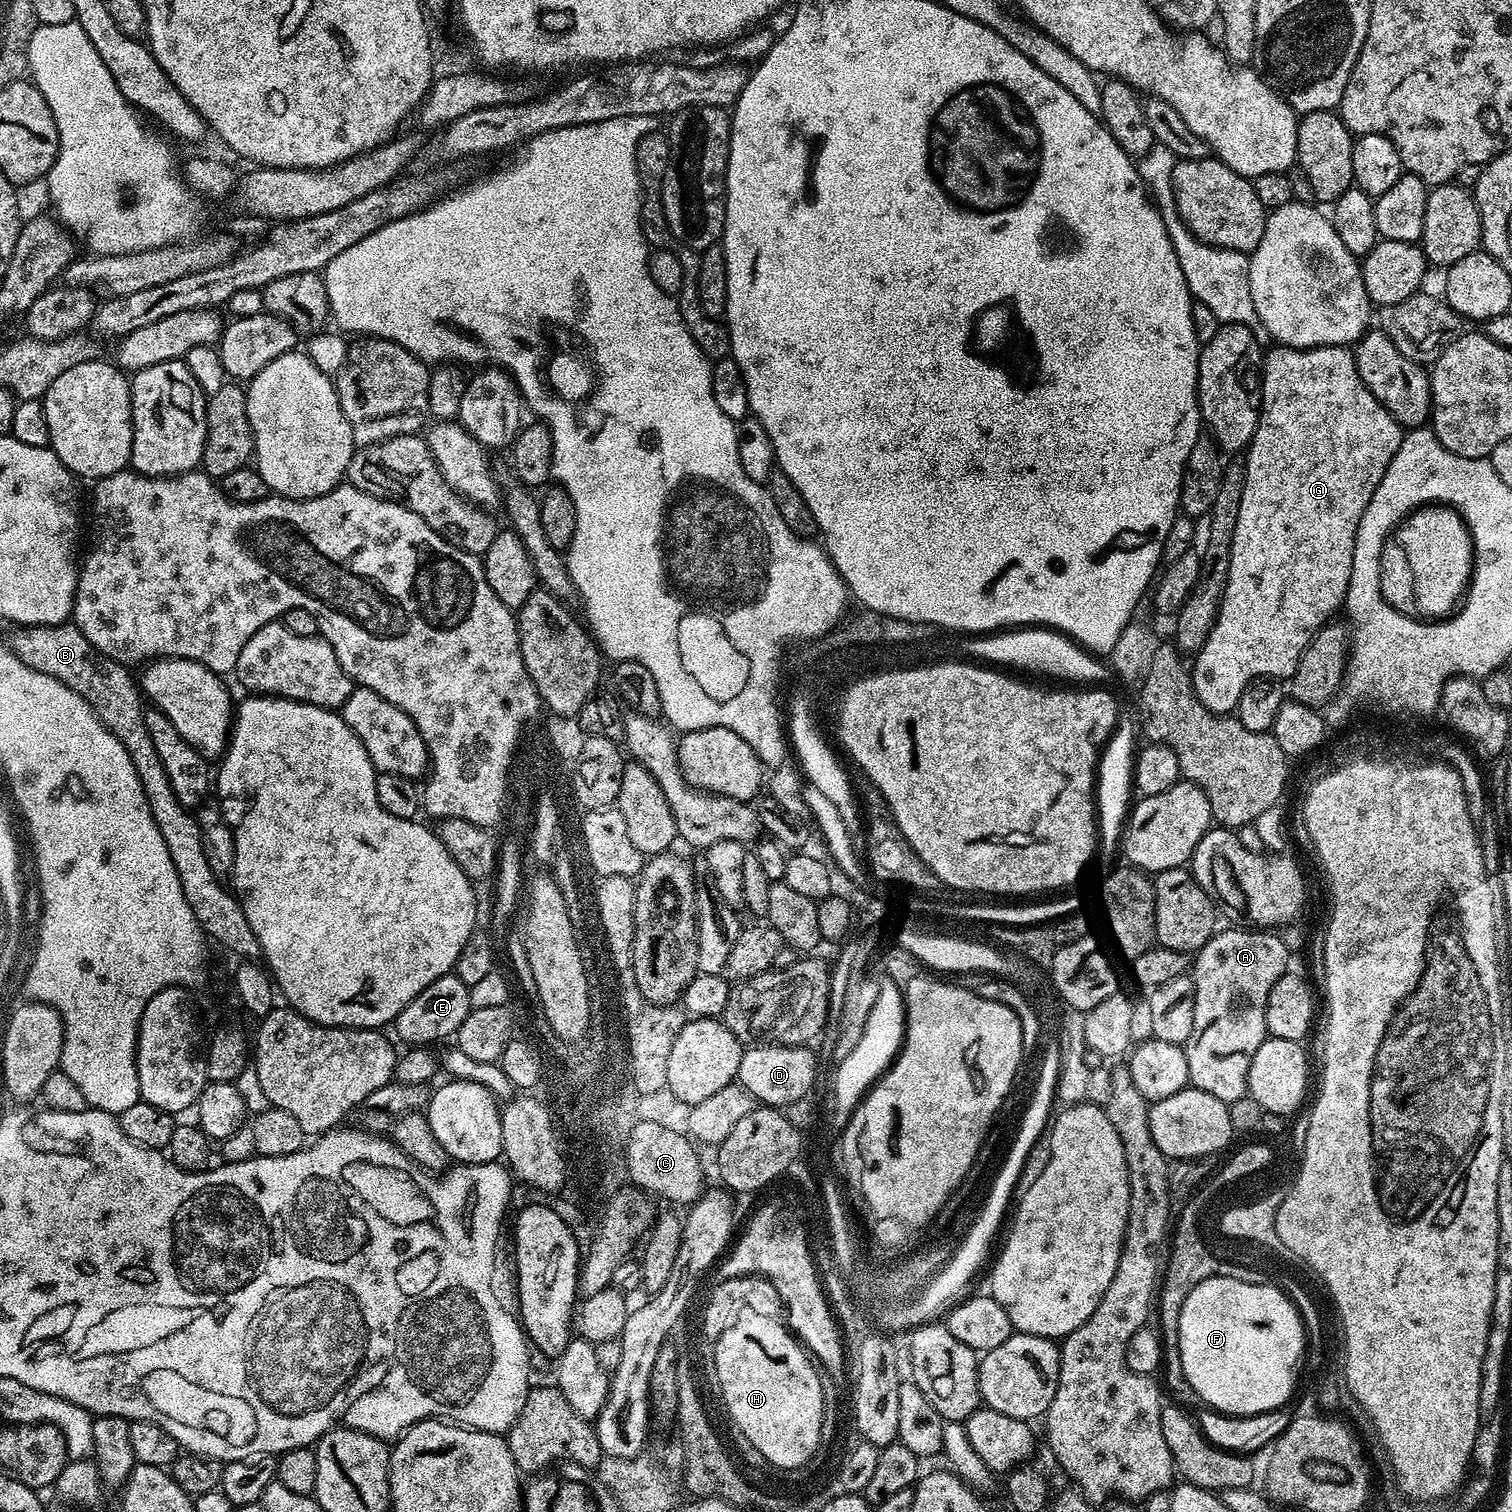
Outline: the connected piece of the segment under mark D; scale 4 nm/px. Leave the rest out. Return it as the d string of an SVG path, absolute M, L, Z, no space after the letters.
M761 1044L748 1046L740 1053L740 1065L736 1080L752 1096L753 1101L777 1110L783 1110L788 1103L796 1102L809 1095L816 1080L818 1056L811 1047Z

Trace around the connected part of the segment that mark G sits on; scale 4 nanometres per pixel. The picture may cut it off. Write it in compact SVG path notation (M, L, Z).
M1273 347L1273 352L1262 360L1262 391L1260 394L1260 421L1256 423L1256 433L1252 443L1246 449L1245 489L1242 490L1242 502L1238 511L1237 526L1234 527L1233 546L1230 550L1228 580L1223 588L1219 612L1213 622L1209 636L1199 652L1195 653L1193 664L1190 664L1192 685L1196 696L1211 712L1221 714L1235 713L1238 698L1242 698L1242 690L1254 680L1261 678L1291 678L1298 666L1301 654L1316 635L1319 628L1333 619L1336 611L1344 608L1346 590L1350 586L1350 566L1354 566L1354 534L1358 534L1358 522L1362 522L1362 514L1366 514L1366 506L1370 506L1370 498L1374 498L1374 490L1378 490L1378 482L1382 482L1382 474L1386 474L1386 466L1398 454L1398 446L1404 441L1401 426L1382 404L1374 398L1374 394L1362 382L1356 369L1355 355L1347 347L1331 348L1286 348Z

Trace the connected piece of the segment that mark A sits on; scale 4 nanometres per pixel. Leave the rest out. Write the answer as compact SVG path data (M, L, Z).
M1228 928L1225 932L1217 931L1215 935L1195 953L1190 975L1196 993L1194 994L1194 1030L1190 1030L1190 1038L1182 1045L1186 1054L1186 1067L1190 1069L1188 1083L1198 1090L1206 1090L1206 1094L1214 1094L1224 1104L1235 1105L1235 1100L1248 1096L1248 1071L1250 1062L1268 1036L1266 1026L1266 998L1270 998L1270 990L1274 990L1274 982L1289 971L1290 953L1283 945L1279 935L1268 930L1250 930L1244 928Z

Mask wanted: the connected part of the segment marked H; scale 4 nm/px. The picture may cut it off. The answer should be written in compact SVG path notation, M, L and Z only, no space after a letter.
M745 1312L723 1334L715 1337L713 1356L719 1385L723 1387L723 1395L728 1397L740 1427L767 1453L773 1466L779 1470L803 1469L819 1448L826 1396L820 1385L821 1373L800 1341L777 1317Z

